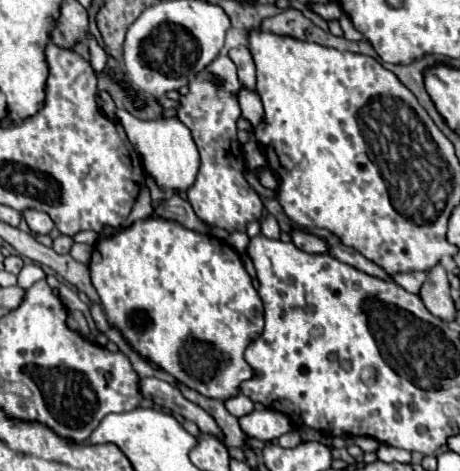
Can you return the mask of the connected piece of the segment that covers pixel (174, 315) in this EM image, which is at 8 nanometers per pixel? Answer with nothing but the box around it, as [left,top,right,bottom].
[90,221,264,401]

